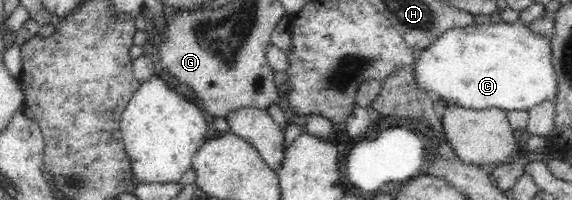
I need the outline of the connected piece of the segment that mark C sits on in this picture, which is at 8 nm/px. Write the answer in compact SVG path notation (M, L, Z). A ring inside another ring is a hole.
M520 21L489 25L472 23L463 28L444 31L436 41L416 52L412 78L416 86L432 94L435 101L444 101L446 105L458 105L473 111L491 108L504 112L527 111L544 101L555 102L556 98L556 76L552 70L550 42L532 34L528 26Z

